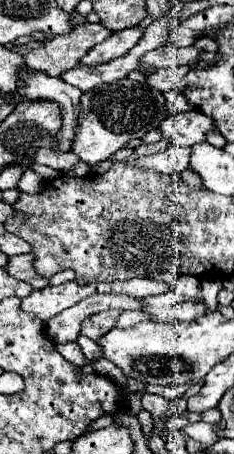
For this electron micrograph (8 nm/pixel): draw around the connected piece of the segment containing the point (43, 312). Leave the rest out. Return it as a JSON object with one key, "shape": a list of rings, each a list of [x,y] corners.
{"shape":[[[75,281],[63,283],[59,287],[45,287],[39,291],[33,291],[29,297],[23,299],[21,309],[27,313],[37,315],[43,321],[49,321],[63,309],[69,309],[77,305],[81,299],[93,295],[93,293],[125,293],[127,291],[121,287],[121,283],[87,283],[87,285],[77,285]]]}

